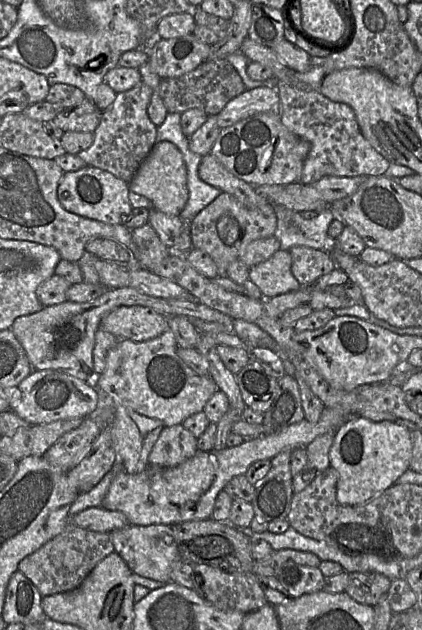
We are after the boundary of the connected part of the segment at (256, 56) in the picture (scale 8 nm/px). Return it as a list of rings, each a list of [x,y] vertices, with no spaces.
[[[246,37],[240,51],[249,59],[268,66],[280,97],[280,120],[294,134],[306,139],[311,149],[304,161],[299,183],[314,184],[324,176],[381,176],[390,162],[378,153],[360,131],[354,111],[345,103],[334,102],[297,78],[297,71],[285,65],[273,48]]]

